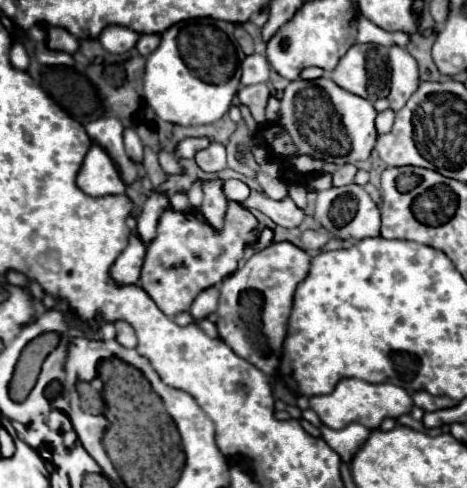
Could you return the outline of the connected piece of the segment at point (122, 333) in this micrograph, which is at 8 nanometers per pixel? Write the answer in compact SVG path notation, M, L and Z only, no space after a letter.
M118 321L116 323L116 341L128 349L136 347L136 335L134 335L134 329L128 325L128 323L122 323Z

